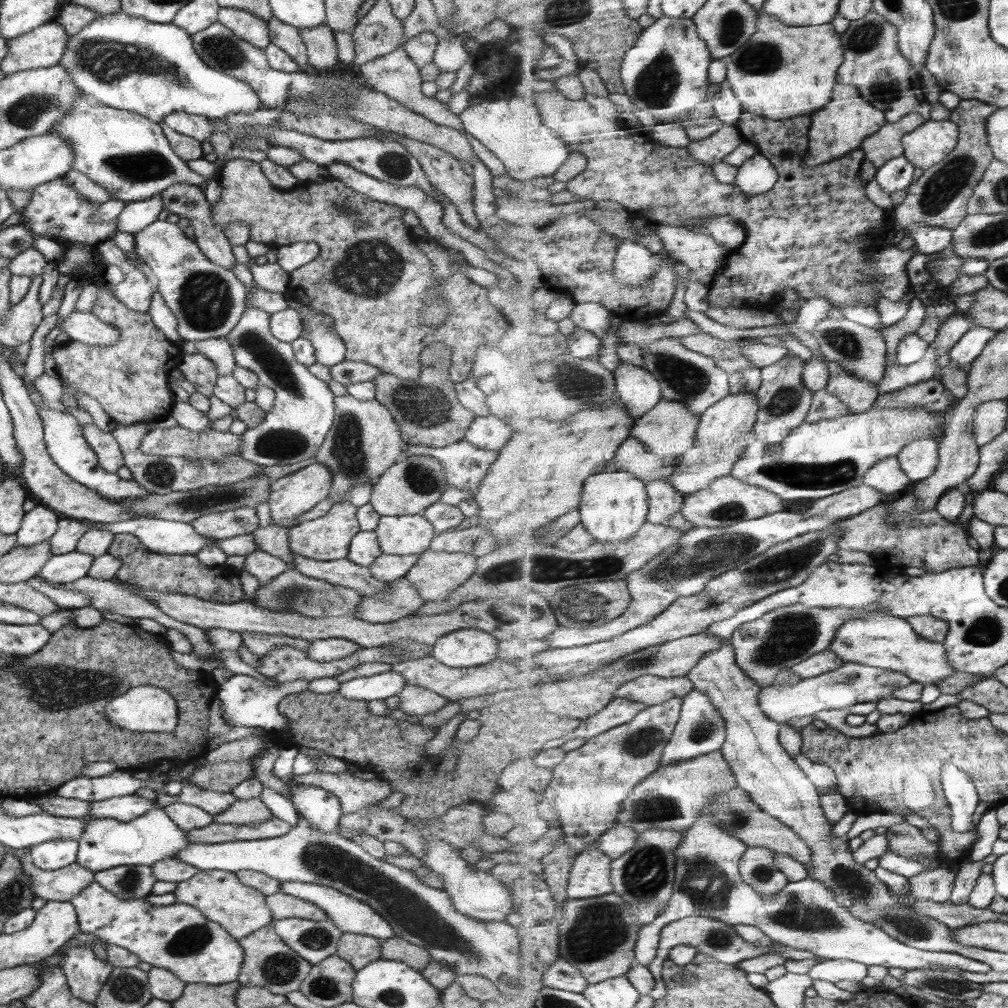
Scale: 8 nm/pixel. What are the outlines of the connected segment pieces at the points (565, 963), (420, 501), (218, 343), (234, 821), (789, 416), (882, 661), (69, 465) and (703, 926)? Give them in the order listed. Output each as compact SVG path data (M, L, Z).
M560 959L545 974L539 987L551 986L560 990L583 993L591 982L584 976L584 973L574 966L569 960Z
M414 455L403 458L376 478L371 485L369 503L381 517L422 515L431 504L439 501L440 495L448 488L445 475L440 461L434 457Z
M210 338L209 340L184 341L182 355L200 354L216 365L219 376L232 375L235 366L234 351L225 338Z
M260 798L235 800L224 813L214 815L213 822L226 825L258 825L274 818Z
M798 355L788 356L776 365L765 367L764 384L758 394L760 400L759 420L755 426L755 437L768 444L779 445L787 440L796 429L804 425L811 413L815 392L804 384L804 362Z
M873 612L867 617L848 621L840 628L831 649L847 662L861 662L868 666L898 670L925 685L936 685L957 671L948 658L944 642L924 638L916 632L909 619L885 613Z
M25 384L32 403L36 406L44 427L44 442L46 450L50 454L52 461L72 480L95 490L100 496L107 499L120 500L121 498L141 498L149 494L143 486L140 486L134 479L124 480L116 473L108 473L100 467L96 453L90 448L88 441L85 440L83 430L79 422L70 413L58 412L48 408L44 404L40 394L35 387Z
M704 916L688 917L677 920L668 925L662 932L659 954L649 966L656 977L656 986L652 990L651 995L656 999L663 999L668 994L668 985L662 978L662 970L664 970L664 962L670 959L672 951L678 946L688 945L694 946L700 950L700 953L720 959L722 962L738 965L740 962L750 958L756 958L764 955L778 955L778 950L773 947L756 947L752 943L748 943L744 937L736 930L734 924L722 922L717 918Z

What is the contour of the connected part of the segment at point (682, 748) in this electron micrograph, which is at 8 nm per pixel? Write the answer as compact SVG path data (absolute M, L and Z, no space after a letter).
M697 688L685 697L685 706L679 720L679 726L664 751L661 767L679 764L679 762L722 750L724 743L727 741L727 722L725 718L722 718L723 714L719 714L719 710L712 699Z

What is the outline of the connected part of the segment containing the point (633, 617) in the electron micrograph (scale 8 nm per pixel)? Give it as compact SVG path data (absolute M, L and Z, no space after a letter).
M864 483L840 494L813 500L814 505L809 510L778 512L754 520L740 521L726 528L697 526L688 531L680 542L673 544L658 558L651 560L648 566L631 573L628 581L633 601L626 614L619 616L614 622L607 622L598 628L588 628L588 630L559 628L550 637L547 637L547 640L551 646L557 649L610 641L643 624L652 622L653 618L675 605L680 597L700 594L707 589L708 583L713 581L713 578L750 562L775 544L790 541L816 530L824 530L826 527L834 525L835 522L862 514L879 504L892 501L899 495L901 493L891 495L880 492L877 488Z

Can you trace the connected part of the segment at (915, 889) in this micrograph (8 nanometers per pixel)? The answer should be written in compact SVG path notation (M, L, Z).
M946 867L928 870L928 872L922 872L910 878L910 883L912 883L910 895L922 900L930 898L936 902L950 901L959 869L958 867Z

